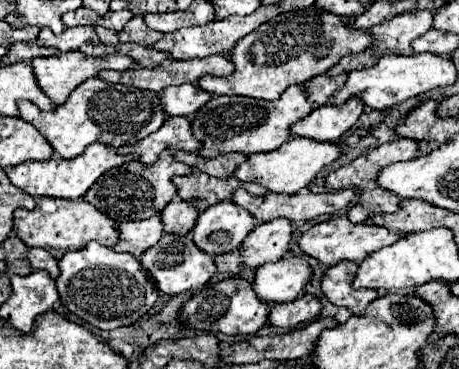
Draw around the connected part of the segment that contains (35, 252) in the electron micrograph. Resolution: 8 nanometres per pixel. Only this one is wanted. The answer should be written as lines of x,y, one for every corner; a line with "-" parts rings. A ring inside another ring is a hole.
31,248
29,250
29,262
33,270
47,270
51,278
59,276
59,262
53,258
53,254
45,248

